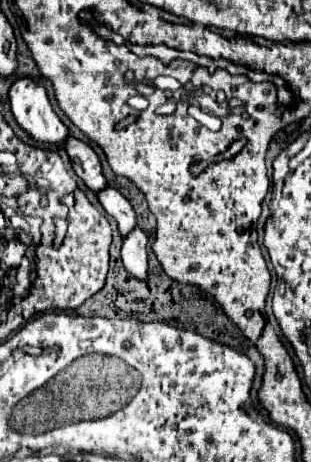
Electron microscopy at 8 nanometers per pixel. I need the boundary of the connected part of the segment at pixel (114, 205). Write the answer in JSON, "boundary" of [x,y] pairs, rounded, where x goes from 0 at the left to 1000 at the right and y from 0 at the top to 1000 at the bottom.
{"boundary":[[[341,405],[334,413],[315,418],[315,431],[322,431],[322,444],[334,448],[334,457],[341,457],[354,470],[373,474],[392,513],[405,513],[405,509],[444,487],[437,461],[431,461],[418,435],[412,435],[392,418],[379,418],[373,409]]]}

